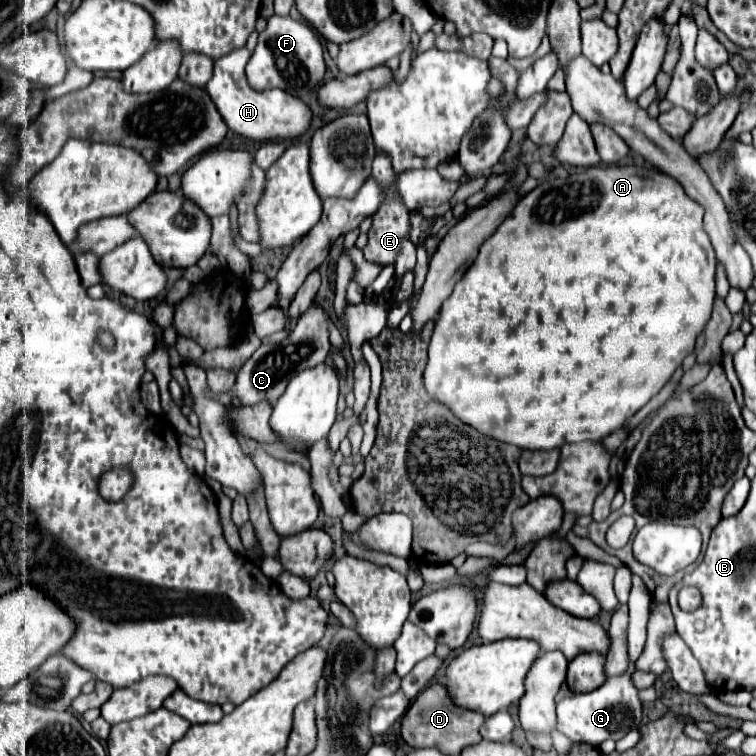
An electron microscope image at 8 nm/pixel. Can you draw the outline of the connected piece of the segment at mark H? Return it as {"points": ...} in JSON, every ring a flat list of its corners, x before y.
{"points":[[240,47,222,59,214,61,214,75,204,87,210,99,214,101,218,113,226,121,226,125,244,135,252,141,274,141,274,139,292,139,308,131,312,113,310,109,294,95,282,91,282,89,266,89,256,91,250,87,244,67,250,59,250,51,246,47]]}

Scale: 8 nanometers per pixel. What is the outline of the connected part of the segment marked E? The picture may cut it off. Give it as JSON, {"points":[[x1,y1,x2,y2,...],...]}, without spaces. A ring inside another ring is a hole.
{"points":[[390,199,390,203,386,203,386,207,382,207,382,211,378,211,378,215,372,217,368,243,362,249,362,253,364,253,364,259,374,265,380,265,380,267,392,265,398,277,402,277,408,269,416,265,416,245,410,241,410,217,406,207,398,207,398,203]]}

